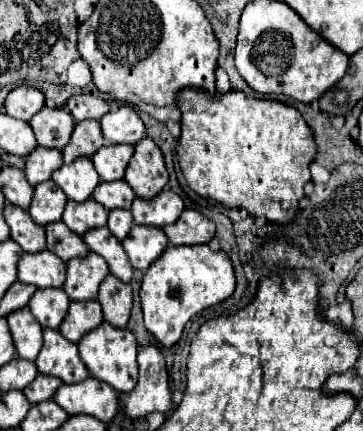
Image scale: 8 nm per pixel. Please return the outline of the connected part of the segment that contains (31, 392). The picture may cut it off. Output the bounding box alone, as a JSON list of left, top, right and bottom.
[24,375,62,403]

